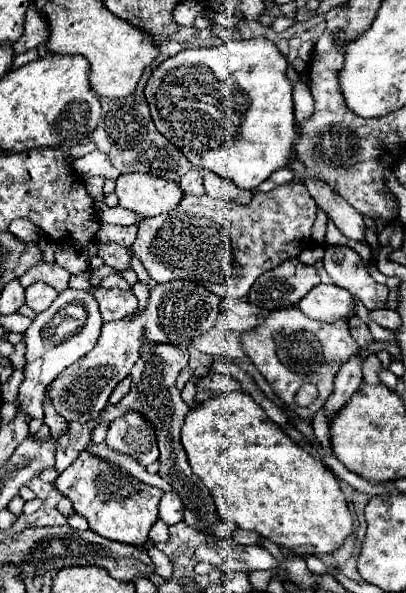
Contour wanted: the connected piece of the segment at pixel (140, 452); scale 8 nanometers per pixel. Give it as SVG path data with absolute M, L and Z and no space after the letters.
M131 412L111 422L107 432L107 446L113 452L121 452L137 460L143 468L159 458L155 430L143 420L143 416Z

